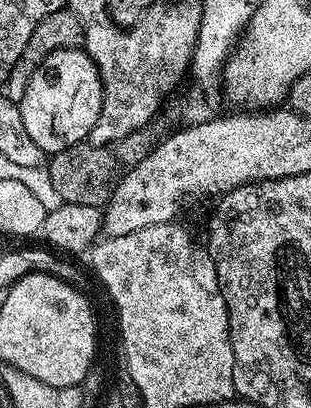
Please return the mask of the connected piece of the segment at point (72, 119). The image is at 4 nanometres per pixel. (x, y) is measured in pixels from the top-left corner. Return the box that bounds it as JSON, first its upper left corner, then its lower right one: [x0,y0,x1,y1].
[18,47,102,154]

